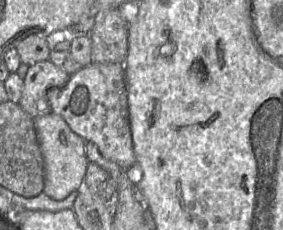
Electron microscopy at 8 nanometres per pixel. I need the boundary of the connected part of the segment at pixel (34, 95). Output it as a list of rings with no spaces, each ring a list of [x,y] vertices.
[[[50,60],[40,61],[29,65],[27,74],[23,78],[24,85],[19,106],[36,118],[51,112],[48,90],[62,88],[67,84],[71,75],[56,66]]]

